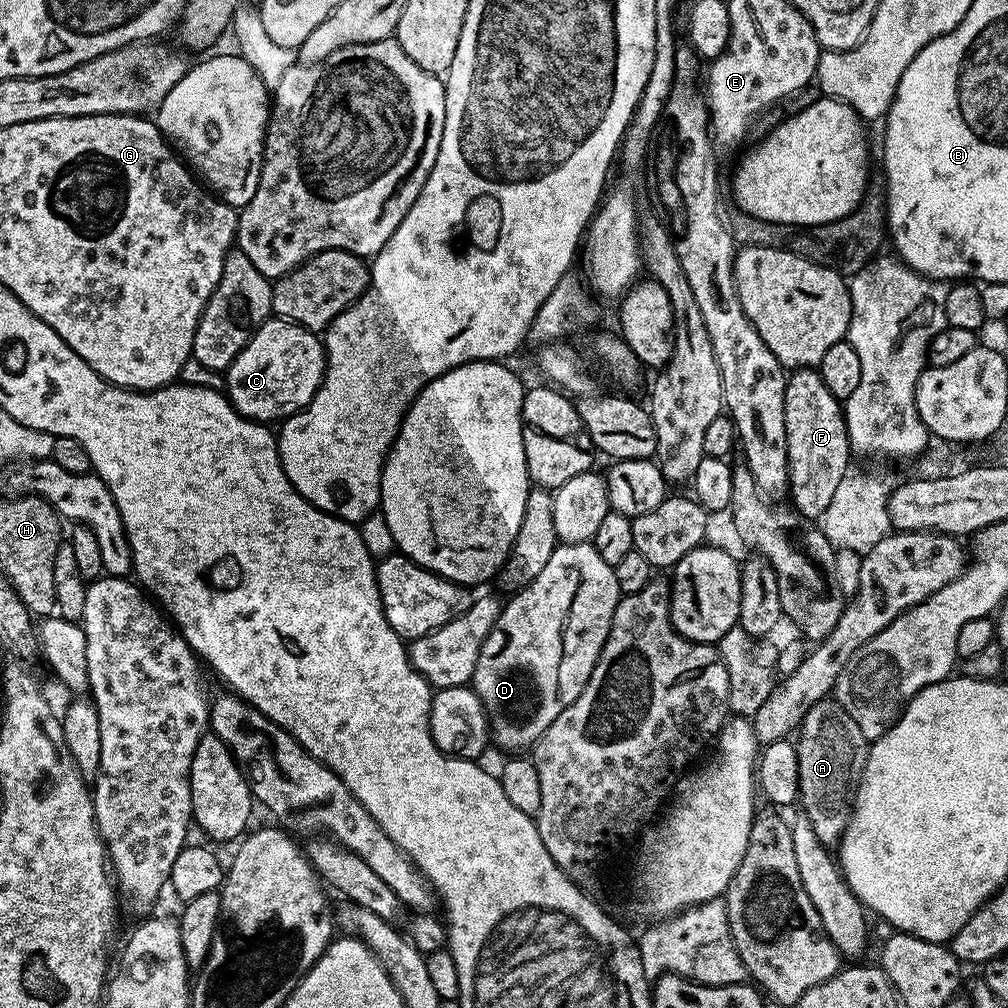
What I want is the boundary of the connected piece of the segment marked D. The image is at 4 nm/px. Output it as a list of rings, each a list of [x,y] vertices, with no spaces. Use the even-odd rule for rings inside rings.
[[[557,543],[554,554],[550,554],[550,562],[546,562],[545,568],[538,573],[538,578],[534,578],[534,582],[530,582],[525,588],[515,593],[515,595],[509,599],[512,600],[509,604],[505,603],[503,607],[501,607],[500,617],[494,622],[494,626],[490,630],[486,642],[482,642],[482,650],[478,654],[478,664],[474,666],[474,674],[470,681],[472,691],[476,693],[476,696],[482,702],[485,712],[488,713],[488,730],[493,745],[497,744],[500,748],[531,749],[536,739],[550,726],[550,722],[554,722],[554,718],[558,718],[558,714],[562,714],[562,710],[566,710],[566,706],[570,706],[576,701],[578,694],[582,694],[582,690],[586,686],[586,682],[590,678],[594,666],[598,662],[606,638],[610,634],[614,610],[618,606],[621,595],[622,593],[618,586],[616,570],[610,566],[610,562],[604,561],[602,554],[598,554],[598,550],[592,543]]]

